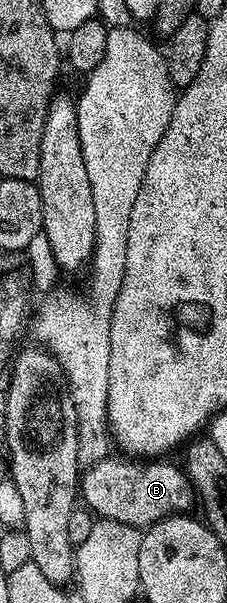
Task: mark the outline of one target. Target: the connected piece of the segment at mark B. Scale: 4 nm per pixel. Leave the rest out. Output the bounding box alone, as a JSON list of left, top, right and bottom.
[79,456,199,528]

